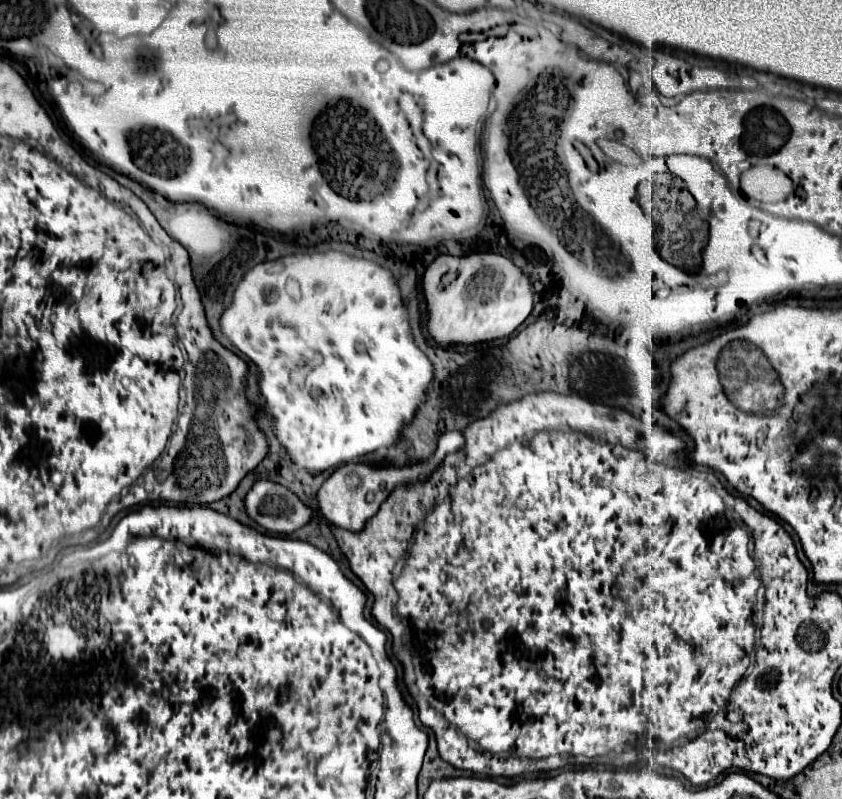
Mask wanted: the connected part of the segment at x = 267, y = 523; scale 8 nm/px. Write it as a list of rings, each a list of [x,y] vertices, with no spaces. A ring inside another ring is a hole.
[[[257,480],[253,484],[245,496],[245,510],[261,528],[281,534],[299,530],[313,514],[291,490],[271,480]]]

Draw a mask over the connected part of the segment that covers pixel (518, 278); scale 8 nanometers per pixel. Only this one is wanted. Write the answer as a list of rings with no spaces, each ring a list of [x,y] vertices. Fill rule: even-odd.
[[[493,252],[437,256],[423,274],[423,290],[429,304],[429,332],[439,346],[475,344],[509,336],[533,310],[529,276],[509,258]],[[469,286],[477,286],[477,304],[469,298]]]

